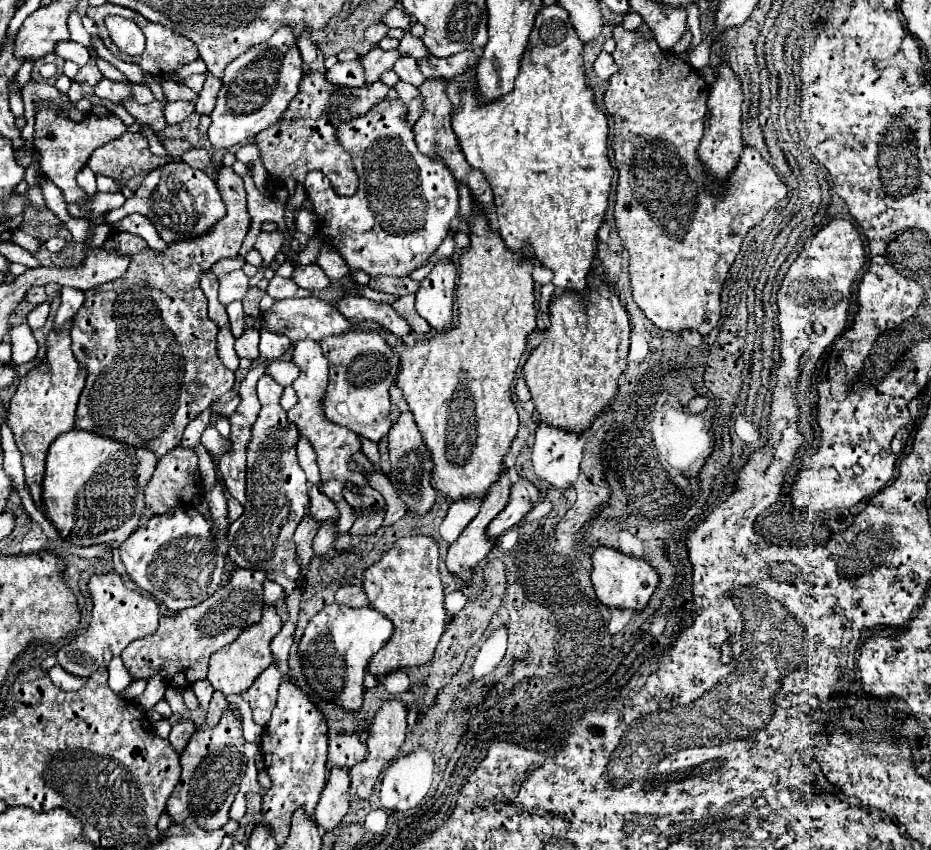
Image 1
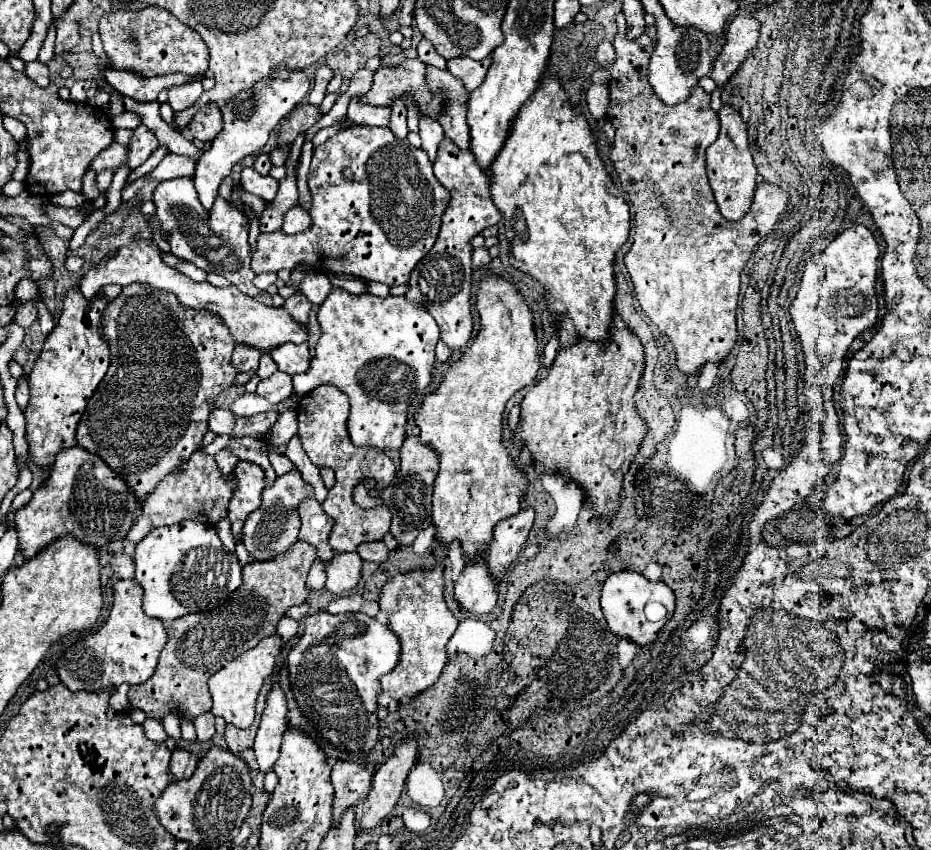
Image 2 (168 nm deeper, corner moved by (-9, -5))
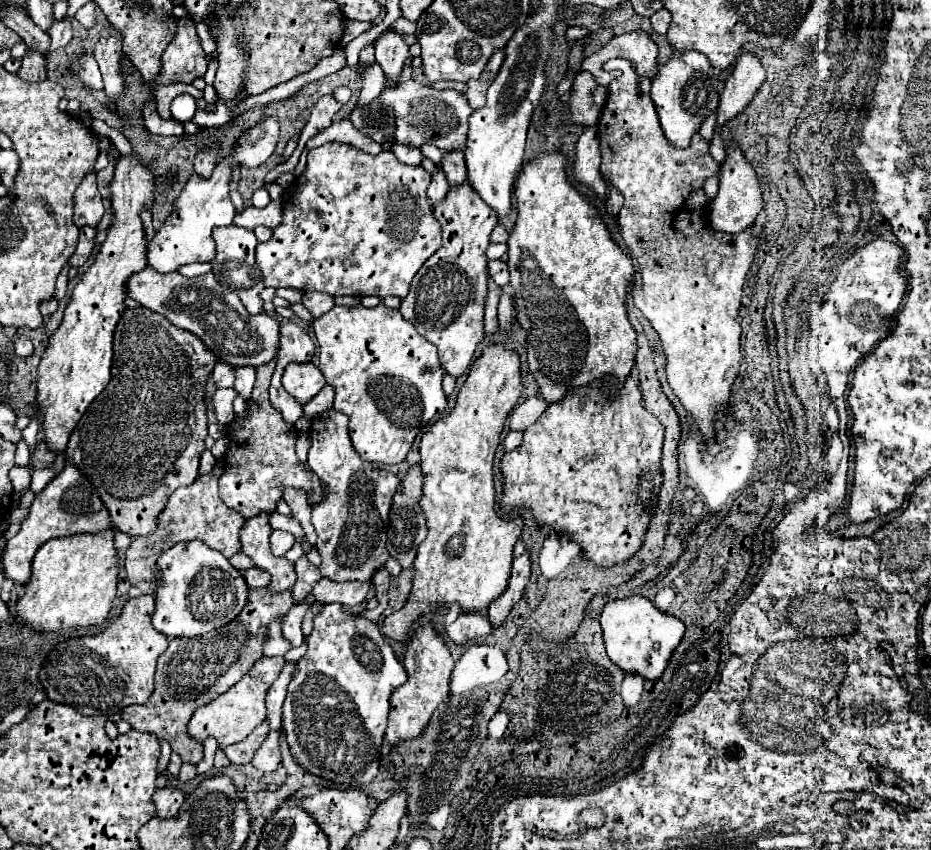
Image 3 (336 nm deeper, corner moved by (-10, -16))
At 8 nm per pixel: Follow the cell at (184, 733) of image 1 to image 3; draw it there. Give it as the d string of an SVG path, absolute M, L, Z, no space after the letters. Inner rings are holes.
M164 786L164 788L158 788L154 792L154 804L156 804L156 816L162 816L162 818L172 818L178 814L182 802L184 802L186 794L184 790L180 788L174 788L174 786Z

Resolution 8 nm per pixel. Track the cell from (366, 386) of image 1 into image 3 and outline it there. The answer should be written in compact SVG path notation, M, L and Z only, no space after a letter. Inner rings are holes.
M362 304L354 308L334 306L326 316L316 318L312 328L320 346L320 372L326 384L336 392L334 408L350 418L350 438L358 456L366 462L380 464L402 462L420 428L446 410L446 394L442 390L444 370L434 344L420 336L414 324L402 318L400 310L392 310L384 304L376 308L364 308Z

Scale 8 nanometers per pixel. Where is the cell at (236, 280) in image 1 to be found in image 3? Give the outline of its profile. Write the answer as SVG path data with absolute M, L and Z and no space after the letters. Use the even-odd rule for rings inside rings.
M222 226L222 228L214 228L212 238L216 242L216 258L212 264L212 274L218 276L218 280L222 282L222 286L234 290L242 304L246 306L246 310L250 314L260 314L262 312L262 298L260 292L264 290L262 284L262 272L258 272L258 266L254 262L254 250L256 250L256 236L252 230L248 228L238 228L238 226Z

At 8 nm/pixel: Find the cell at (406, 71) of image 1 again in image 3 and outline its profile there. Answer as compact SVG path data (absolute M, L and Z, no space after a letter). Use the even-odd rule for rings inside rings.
M436 164L436 170L432 172L432 182L428 186L428 194L430 194L430 200L432 200L432 206L442 200L442 196L446 196L448 192L448 180L444 176L444 170L440 164Z

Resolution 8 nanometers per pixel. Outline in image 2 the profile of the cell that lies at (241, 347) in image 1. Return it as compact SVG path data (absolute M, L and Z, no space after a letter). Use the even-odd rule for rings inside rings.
M237 345L231 355L231 365L237 371L255 371L259 367L259 357L261 357L261 351L247 349L245 345Z

